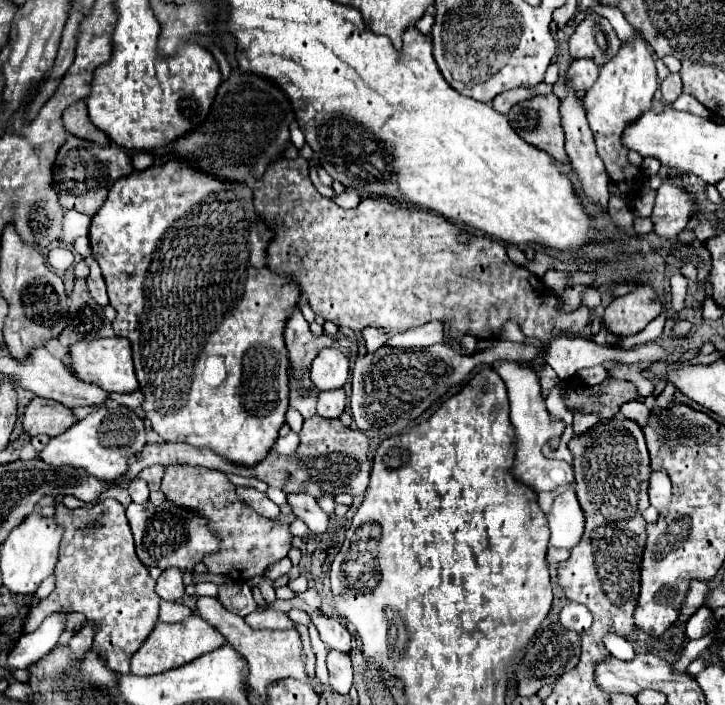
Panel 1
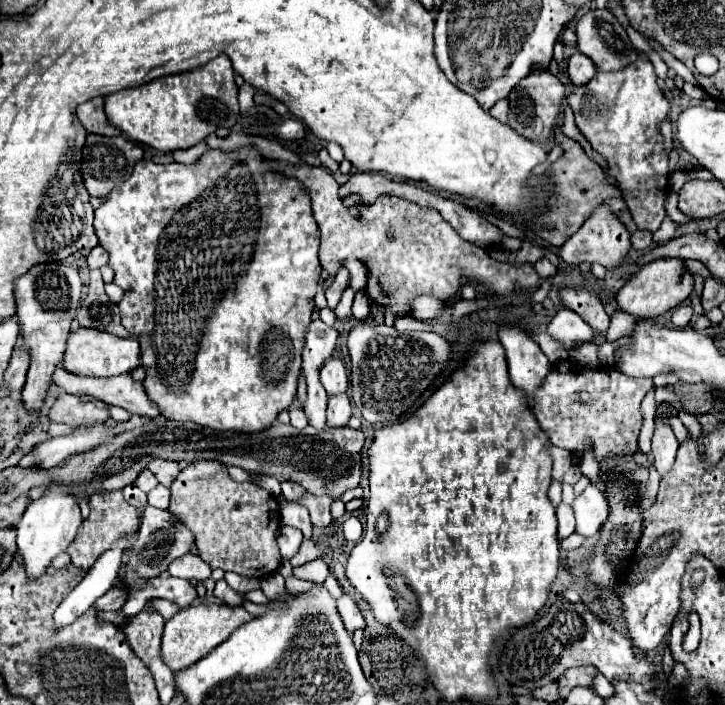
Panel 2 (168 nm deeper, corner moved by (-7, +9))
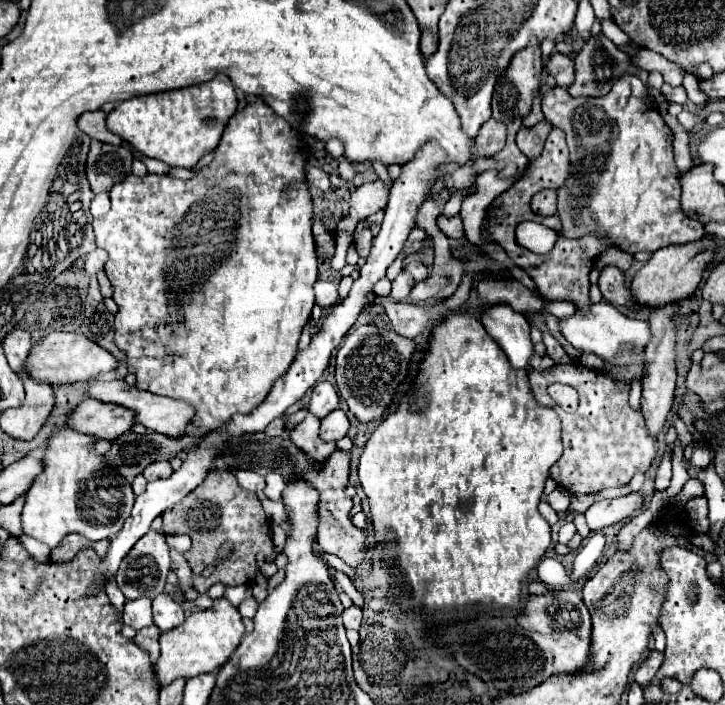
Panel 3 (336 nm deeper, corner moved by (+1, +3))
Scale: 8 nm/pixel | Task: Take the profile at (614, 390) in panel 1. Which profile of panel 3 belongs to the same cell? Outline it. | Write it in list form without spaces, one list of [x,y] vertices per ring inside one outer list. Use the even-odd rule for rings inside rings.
[[[582,363],[552,365],[546,371],[530,371],[530,385],[540,405],[552,407],[562,419],[564,453],[552,465],[550,477],[568,493],[598,493],[606,487],[626,485],[636,473],[646,473],[656,459],[658,439],[646,429],[640,411],[628,405],[628,391],[618,389],[616,383],[602,371],[584,367]],[[550,383],[566,383],[580,395],[580,405],[572,415],[566,415],[548,395]]]

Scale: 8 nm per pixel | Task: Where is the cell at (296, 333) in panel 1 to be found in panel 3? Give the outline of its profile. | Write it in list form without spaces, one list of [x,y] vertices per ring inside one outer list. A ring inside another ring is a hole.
[[[308,413],[308,417],[290,431],[292,443],[296,443],[296,447],[300,447],[300,451],[304,451],[304,455],[308,455],[312,463],[316,463],[316,467],[320,467],[320,463],[324,463],[324,459],[328,459],[328,455],[336,451],[336,443],[324,443],[318,437],[318,429],[320,421],[312,413]]]

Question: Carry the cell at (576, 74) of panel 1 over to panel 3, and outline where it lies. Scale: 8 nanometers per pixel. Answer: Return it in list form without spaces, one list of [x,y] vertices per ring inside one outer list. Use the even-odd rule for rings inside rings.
[[[552,53],[546,61],[546,71],[556,79],[556,85],[566,89],[568,85],[572,85],[574,79],[574,63],[570,57],[562,55],[562,53]]]

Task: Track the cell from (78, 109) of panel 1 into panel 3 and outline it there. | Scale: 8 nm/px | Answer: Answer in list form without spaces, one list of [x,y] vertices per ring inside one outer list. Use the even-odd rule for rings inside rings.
[[[102,109],[92,111],[92,113],[84,113],[78,119],[78,127],[92,139],[98,139],[98,141],[104,141],[104,143],[110,143],[110,145],[120,145],[122,139],[106,129],[106,115],[108,113],[102,111]]]

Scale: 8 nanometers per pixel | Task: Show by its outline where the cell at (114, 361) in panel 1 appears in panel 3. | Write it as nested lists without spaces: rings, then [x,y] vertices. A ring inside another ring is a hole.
[[[46,333],[28,353],[28,359],[22,367],[26,375],[32,375],[36,381],[44,381],[50,385],[68,385],[68,383],[84,383],[96,379],[100,373],[114,371],[118,361],[98,347],[94,341],[84,339],[82,333]]]

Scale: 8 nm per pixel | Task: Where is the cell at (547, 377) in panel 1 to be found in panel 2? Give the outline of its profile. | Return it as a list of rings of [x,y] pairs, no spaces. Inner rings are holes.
[[[548,445],[548,451],[550,451],[550,455],[552,455],[552,461],[554,461],[554,467],[552,467],[552,477],[560,477],[562,479],[562,475],[568,471],[568,467],[570,467],[570,453],[568,451],[564,451],[564,449],[560,449],[560,447],[552,447],[552,445]]]

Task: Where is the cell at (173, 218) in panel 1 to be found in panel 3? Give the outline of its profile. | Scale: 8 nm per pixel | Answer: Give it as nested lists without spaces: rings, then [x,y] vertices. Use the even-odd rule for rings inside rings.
[[[254,99],[250,101],[244,109],[236,111],[236,115],[232,115],[232,119],[228,121],[228,127],[224,129],[224,135],[216,147],[216,153],[214,153],[214,159],[208,167],[204,167],[196,177],[188,179],[188,181],[182,181],[182,179],[176,179],[172,175],[146,175],[146,177],[136,177],[130,173],[130,177],[126,177],[124,181],[116,183],[112,189],[110,189],[110,199],[112,199],[112,209],[100,217],[100,219],[94,219],[94,233],[96,233],[96,245],[100,249],[104,249],[108,253],[108,261],[106,261],[106,275],[112,283],[112,289],[114,289],[114,301],[118,303],[118,313],[116,313],[116,335],[114,335],[114,343],[120,351],[126,353],[126,367],[130,373],[136,375],[138,383],[136,387],[144,389],[144,391],[152,391],[152,393],[158,393],[158,395],[166,395],[166,397],[172,397],[172,399],[182,399],[182,401],[188,401],[196,407],[196,417],[192,421],[194,427],[204,427],[208,431],[214,431],[218,429],[220,425],[224,425],[226,421],[230,421],[232,415],[236,413],[250,413],[256,405],[260,405],[264,401],[264,397],[268,395],[268,391],[272,389],[272,383],[274,379],[278,379],[280,375],[286,373],[286,369],[290,367],[292,359],[296,357],[298,353],[298,341],[300,341],[300,333],[302,333],[302,327],[306,325],[306,321],[310,319],[310,313],[312,313],[312,307],[314,307],[314,283],[318,279],[318,257],[316,257],[316,245],[314,245],[314,237],[312,237],[312,223],[314,223],[314,213],[312,213],[312,195],[310,195],[310,189],[308,189],[308,181],[306,181],[306,151],[304,151],[304,143],[302,143],[302,137],[300,137],[300,131],[298,127],[294,127],[292,123],[288,123],[286,119],[282,119],[280,115],[276,115],[272,111],[272,107],[268,107],[268,103],[264,103],[264,99]]]

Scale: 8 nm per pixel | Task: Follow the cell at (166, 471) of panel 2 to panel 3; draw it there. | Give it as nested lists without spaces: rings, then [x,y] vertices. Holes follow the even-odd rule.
[[[160,459],[160,461],[154,461],[150,463],[144,473],[142,473],[148,481],[156,481],[156,479],[162,479],[162,477],[170,477],[172,475],[172,467],[170,467],[170,461],[166,459]]]

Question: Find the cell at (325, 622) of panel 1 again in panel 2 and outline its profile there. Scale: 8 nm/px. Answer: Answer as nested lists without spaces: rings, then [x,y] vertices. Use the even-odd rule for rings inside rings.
[[[342,595],[338,601],[336,601],[336,607],[338,607],[338,613],[340,613],[340,619],[344,621],[344,627],[354,633],[358,629],[364,629],[364,617],[360,615],[360,609],[358,605],[348,597],[348,595]]]

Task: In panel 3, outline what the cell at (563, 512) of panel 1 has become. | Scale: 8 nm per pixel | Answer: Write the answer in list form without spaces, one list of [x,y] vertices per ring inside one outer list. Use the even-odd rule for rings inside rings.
[[[630,493],[616,499],[604,499],[604,501],[594,503],[584,513],[584,517],[592,531],[600,531],[614,523],[630,519],[642,507],[642,503],[644,503],[644,497],[640,493]]]

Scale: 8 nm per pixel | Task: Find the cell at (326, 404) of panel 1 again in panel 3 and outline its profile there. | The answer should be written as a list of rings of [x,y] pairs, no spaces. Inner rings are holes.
[[[336,409],[336,411],[332,411],[332,415],[322,419],[320,439],[324,439],[324,441],[340,441],[342,437],[346,437],[348,429],[350,429],[350,421],[348,421],[346,413],[342,409]]]

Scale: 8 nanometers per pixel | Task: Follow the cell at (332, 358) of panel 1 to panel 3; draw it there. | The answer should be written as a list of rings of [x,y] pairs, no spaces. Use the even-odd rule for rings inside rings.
[[[318,381],[316,387],[312,389],[310,403],[308,403],[308,409],[312,411],[312,415],[318,415],[318,419],[324,419],[330,411],[338,409],[338,405],[340,405],[340,397],[336,389],[328,381]]]

